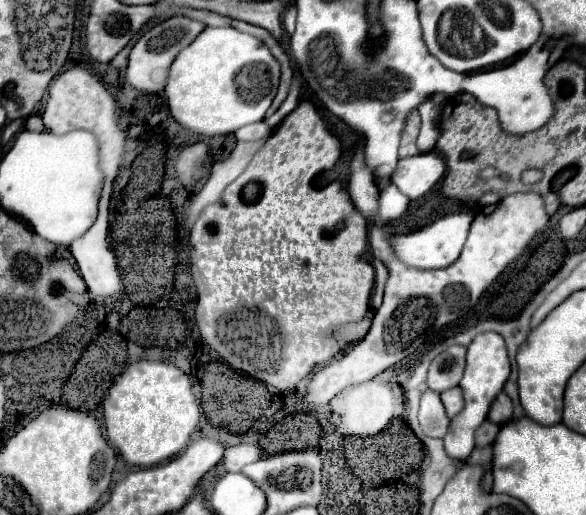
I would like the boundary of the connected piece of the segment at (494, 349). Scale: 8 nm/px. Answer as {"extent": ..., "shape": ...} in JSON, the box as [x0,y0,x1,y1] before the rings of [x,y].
{"extent":[444,332,510,462],"shape":[[[482,332],[478,334],[472,344],[468,346],[468,356],[466,356],[466,372],[460,382],[460,388],[464,390],[464,400],[466,406],[464,410],[452,418],[450,428],[444,436],[444,448],[446,454],[456,460],[456,462],[466,462],[472,448],[474,448],[474,432],[476,428],[486,420],[490,402],[496,398],[496,394],[502,390],[504,382],[510,376],[510,360],[508,360],[508,350],[506,342],[498,332]]]}

